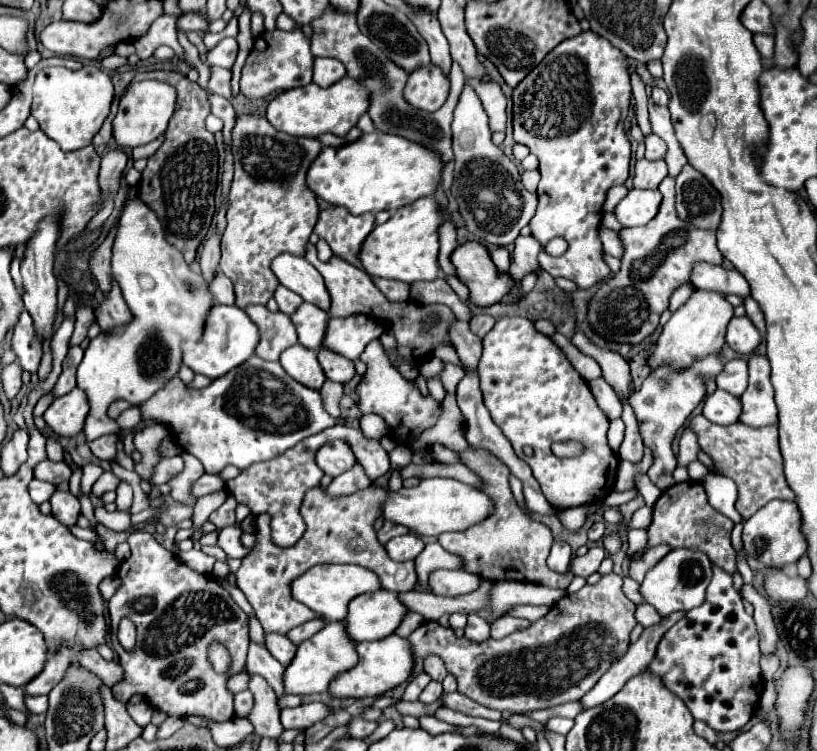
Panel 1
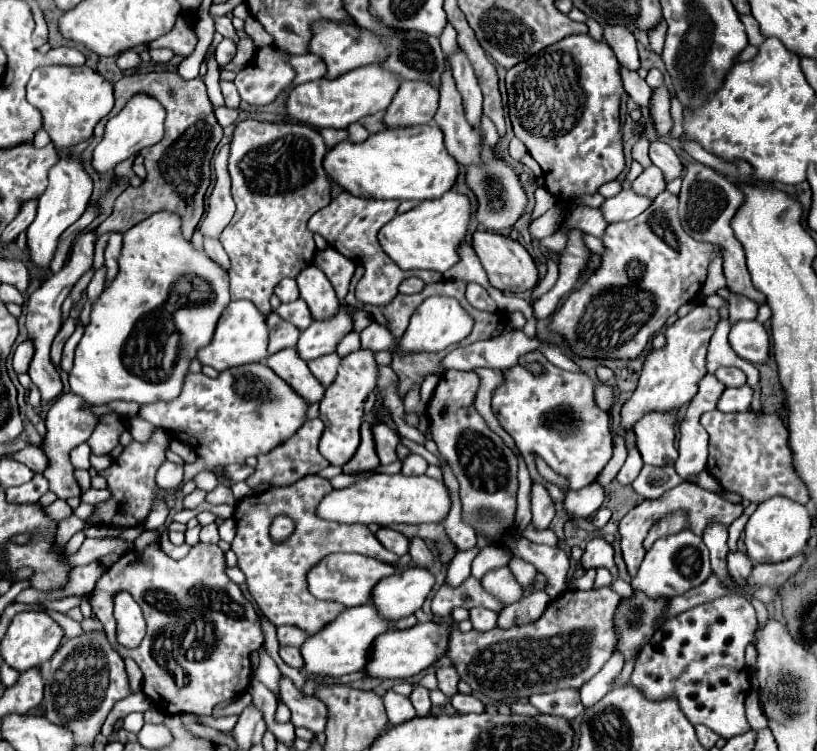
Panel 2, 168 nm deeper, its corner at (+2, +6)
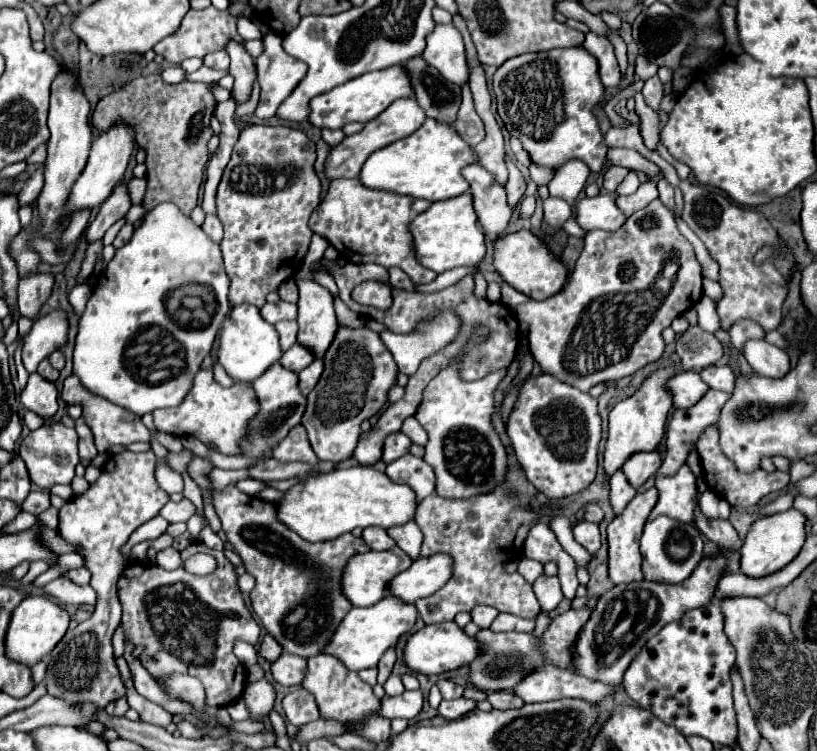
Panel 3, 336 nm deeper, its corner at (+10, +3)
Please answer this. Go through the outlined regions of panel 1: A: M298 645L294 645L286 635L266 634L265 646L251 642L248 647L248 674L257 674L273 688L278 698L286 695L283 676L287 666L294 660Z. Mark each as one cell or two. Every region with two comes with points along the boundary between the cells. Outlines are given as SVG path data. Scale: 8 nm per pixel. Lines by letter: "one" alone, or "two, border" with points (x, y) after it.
A: two, border (265, 645), (268, 652), (285, 668)

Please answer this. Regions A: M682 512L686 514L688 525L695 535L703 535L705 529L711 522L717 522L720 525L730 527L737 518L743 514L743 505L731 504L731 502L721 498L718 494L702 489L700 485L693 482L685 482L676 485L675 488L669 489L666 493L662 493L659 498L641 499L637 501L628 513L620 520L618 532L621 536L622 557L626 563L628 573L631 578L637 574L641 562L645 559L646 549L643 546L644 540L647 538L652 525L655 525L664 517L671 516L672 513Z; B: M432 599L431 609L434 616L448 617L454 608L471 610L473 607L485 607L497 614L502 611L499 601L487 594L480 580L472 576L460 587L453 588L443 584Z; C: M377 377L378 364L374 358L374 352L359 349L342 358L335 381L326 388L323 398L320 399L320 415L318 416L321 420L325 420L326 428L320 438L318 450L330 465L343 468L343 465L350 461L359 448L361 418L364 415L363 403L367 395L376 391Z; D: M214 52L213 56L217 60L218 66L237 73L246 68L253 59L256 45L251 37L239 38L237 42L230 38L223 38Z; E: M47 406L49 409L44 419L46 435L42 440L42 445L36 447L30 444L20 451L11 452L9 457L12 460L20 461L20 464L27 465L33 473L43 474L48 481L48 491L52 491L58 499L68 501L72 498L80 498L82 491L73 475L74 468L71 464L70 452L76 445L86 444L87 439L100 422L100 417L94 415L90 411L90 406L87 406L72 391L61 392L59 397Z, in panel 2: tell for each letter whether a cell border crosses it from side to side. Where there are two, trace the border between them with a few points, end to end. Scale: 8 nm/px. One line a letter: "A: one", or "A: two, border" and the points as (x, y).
A: one
B: one
C: one
D: two, border (236, 42), (234, 55), (223, 66)
E: two, border (41, 445), (48, 461), (43, 473)

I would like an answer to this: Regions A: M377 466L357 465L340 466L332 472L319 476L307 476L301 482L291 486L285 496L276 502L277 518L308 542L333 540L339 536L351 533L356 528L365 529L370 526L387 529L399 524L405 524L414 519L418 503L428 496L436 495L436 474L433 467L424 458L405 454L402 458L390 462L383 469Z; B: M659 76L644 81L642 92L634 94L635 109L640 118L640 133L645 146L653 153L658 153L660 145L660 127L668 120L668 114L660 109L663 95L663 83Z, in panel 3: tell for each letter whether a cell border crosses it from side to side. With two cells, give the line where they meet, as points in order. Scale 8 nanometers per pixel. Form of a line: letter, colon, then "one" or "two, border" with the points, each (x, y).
A: two, border (383, 469), (394, 481), (405, 483), (414, 493), (415, 499), (418, 502)
B: two, border (642, 92), (642, 98), (658, 116), (660, 126)

